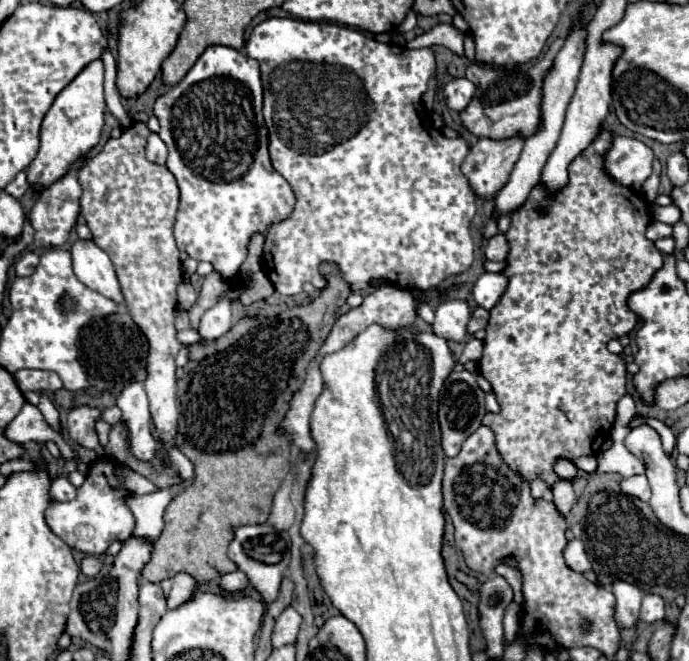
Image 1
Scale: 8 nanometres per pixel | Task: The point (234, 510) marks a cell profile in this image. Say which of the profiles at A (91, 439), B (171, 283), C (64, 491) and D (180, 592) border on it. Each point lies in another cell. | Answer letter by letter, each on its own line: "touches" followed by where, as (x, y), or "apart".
A: apart
B: touches (178, 419)
C: apart
D: touches (186, 572)

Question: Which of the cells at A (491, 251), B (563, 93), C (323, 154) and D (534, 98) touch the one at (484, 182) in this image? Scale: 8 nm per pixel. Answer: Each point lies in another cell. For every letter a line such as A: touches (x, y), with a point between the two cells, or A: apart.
A: apart
B: touches (512, 169)
C: touches (464, 173)
D: touches (501, 138)

